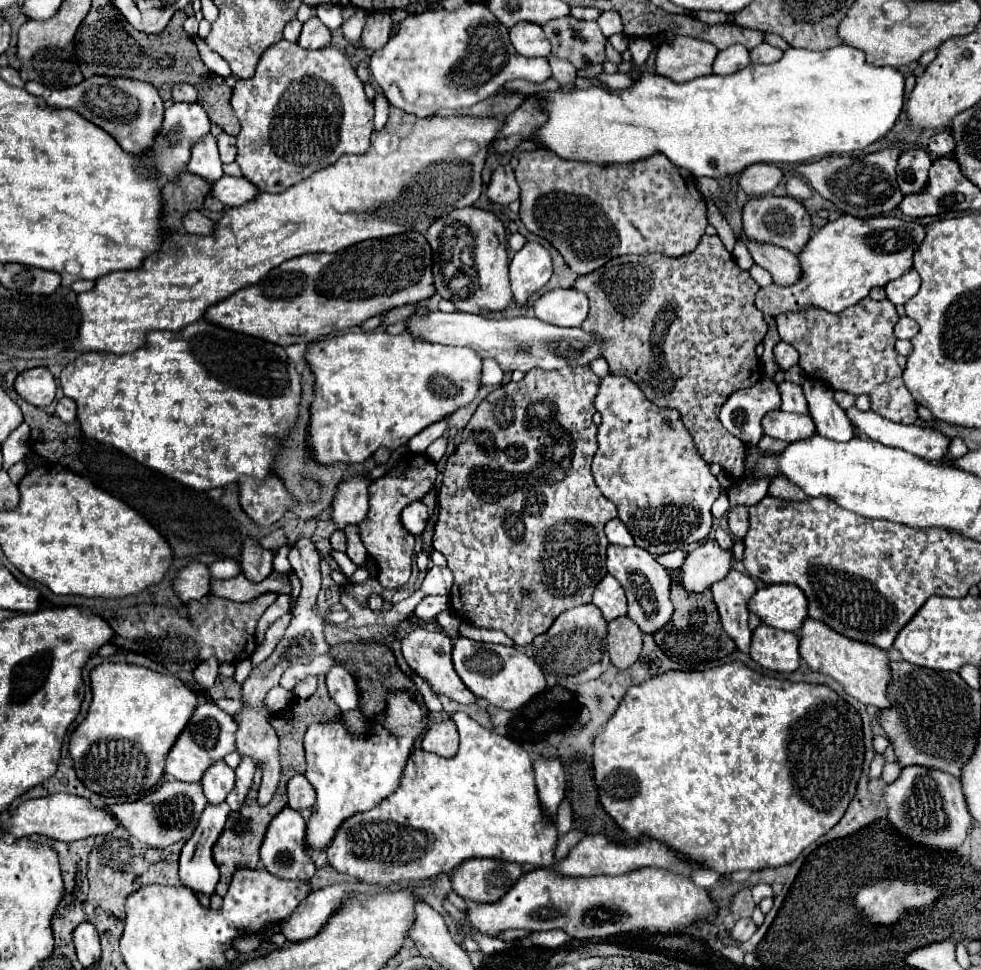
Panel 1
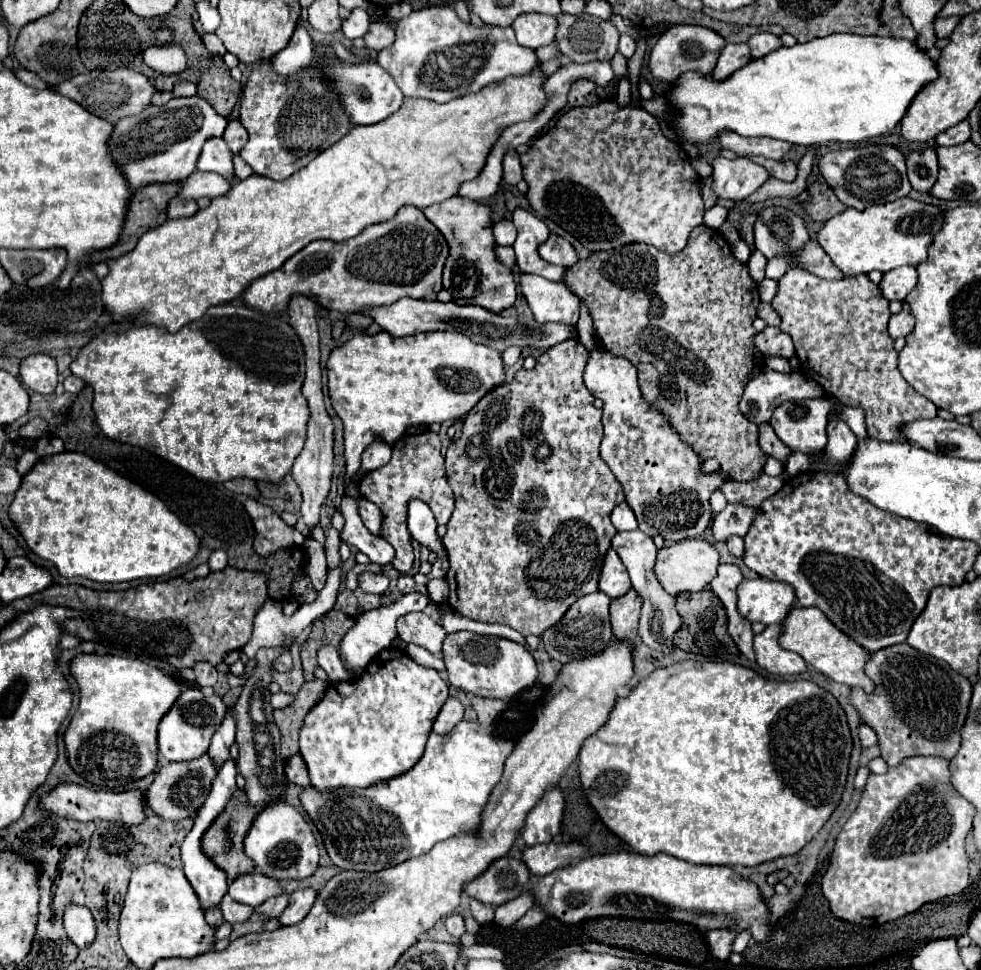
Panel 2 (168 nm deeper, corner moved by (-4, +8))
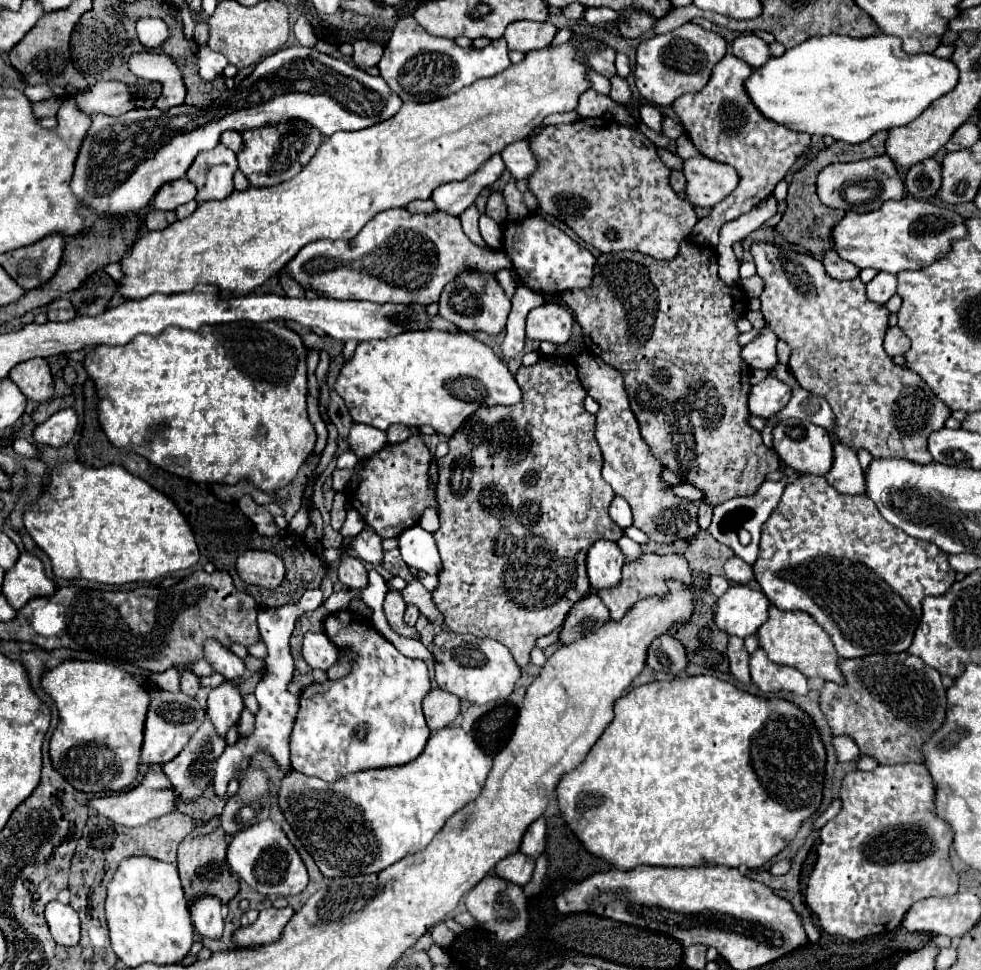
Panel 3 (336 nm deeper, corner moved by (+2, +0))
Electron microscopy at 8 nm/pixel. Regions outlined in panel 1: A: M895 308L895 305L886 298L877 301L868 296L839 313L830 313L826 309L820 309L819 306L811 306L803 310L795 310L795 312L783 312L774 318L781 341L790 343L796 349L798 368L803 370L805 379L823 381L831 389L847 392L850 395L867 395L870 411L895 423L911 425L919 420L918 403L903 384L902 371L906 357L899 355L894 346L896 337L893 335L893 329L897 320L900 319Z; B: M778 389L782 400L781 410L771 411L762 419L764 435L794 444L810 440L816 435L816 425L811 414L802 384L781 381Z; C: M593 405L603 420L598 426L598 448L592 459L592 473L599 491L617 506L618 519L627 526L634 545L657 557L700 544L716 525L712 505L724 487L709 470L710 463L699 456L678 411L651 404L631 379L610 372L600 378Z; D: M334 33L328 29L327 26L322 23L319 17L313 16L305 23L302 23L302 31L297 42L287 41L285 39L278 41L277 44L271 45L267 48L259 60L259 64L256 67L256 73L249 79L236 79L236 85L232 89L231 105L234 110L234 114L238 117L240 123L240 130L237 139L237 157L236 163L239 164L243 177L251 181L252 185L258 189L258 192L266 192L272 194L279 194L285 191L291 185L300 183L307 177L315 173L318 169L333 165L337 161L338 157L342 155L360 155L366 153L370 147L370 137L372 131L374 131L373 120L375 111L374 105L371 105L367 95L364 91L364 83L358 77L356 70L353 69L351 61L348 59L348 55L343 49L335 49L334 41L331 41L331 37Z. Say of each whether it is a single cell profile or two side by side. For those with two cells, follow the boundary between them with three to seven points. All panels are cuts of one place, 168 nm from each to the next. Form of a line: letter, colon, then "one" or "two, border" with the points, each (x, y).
A: one
B: two, border (781, 410), (794, 412), (807, 414)
C: one
D: two, border (296, 42), (304, 48), (319, 48), (333, 44)

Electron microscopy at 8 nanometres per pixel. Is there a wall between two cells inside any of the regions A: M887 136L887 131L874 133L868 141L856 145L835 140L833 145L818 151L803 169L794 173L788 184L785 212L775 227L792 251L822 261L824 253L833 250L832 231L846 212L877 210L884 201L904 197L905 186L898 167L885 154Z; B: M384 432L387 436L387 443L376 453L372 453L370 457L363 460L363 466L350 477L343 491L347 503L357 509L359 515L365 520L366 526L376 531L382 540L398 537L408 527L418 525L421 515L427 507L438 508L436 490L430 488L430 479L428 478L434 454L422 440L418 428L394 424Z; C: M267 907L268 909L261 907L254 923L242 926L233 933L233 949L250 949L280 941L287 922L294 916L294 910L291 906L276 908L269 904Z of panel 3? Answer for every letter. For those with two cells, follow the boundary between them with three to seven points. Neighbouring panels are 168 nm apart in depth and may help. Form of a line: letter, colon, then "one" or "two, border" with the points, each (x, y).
A: two, border (884, 154), (833, 162), (816, 176), (815, 192), (818, 198), (828, 206), (846, 211)
B: two, border (419, 435), (411, 434), (400, 442), (387, 442)
C: one

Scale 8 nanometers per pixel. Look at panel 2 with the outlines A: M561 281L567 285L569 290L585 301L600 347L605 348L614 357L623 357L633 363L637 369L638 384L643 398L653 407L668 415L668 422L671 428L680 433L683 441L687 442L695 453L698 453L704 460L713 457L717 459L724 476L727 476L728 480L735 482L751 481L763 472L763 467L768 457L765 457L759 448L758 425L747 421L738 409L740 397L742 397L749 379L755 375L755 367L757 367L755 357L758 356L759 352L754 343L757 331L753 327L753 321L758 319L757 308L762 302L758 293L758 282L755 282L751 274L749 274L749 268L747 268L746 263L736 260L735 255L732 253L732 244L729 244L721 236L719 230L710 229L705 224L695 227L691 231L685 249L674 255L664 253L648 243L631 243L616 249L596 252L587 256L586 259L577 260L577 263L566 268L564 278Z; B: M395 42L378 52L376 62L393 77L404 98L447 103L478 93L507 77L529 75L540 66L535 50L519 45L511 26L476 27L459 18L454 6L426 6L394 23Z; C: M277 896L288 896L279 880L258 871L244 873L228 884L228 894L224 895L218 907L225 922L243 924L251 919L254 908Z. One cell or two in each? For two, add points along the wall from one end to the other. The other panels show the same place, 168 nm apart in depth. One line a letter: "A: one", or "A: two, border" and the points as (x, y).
A: one
B: one
C: two, border (228, 893), (233, 899), (249, 904), (253, 908)

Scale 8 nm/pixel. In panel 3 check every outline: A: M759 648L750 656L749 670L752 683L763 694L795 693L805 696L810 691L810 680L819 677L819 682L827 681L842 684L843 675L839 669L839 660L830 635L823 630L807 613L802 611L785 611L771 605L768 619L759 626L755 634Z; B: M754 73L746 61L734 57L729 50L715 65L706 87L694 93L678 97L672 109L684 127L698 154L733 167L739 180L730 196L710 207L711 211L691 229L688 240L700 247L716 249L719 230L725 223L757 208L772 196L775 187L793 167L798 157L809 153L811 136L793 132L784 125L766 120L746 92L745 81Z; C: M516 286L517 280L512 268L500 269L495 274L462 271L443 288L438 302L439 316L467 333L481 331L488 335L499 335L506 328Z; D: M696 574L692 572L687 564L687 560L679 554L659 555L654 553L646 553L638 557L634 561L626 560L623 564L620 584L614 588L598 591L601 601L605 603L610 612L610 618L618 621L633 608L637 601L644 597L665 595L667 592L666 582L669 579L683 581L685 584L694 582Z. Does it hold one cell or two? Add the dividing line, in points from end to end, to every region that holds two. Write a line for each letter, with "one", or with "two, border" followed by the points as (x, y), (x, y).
A: two, border (759, 648), (764, 650), (765, 655), (769, 659), (780, 664), (793, 666), (809, 680)
B: one
C: two, border (494, 274), (493, 276), (501, 286), (502, 291), (510, 300)
D: one

